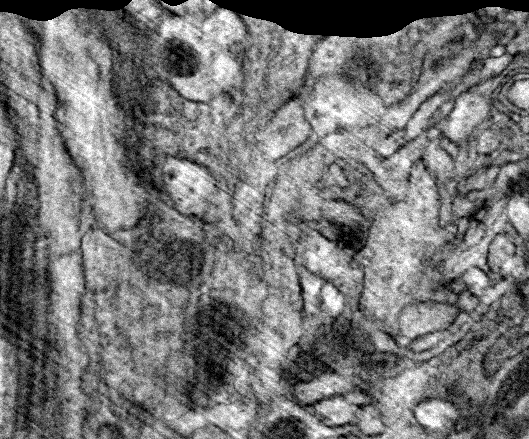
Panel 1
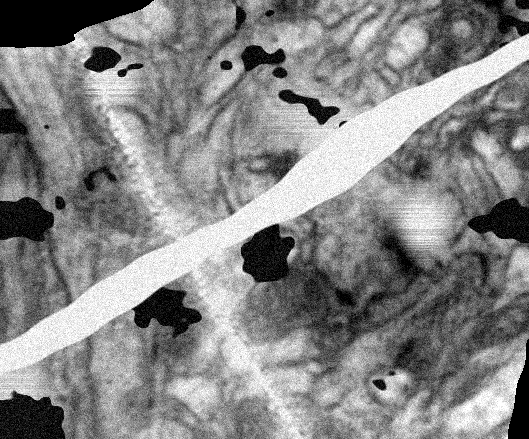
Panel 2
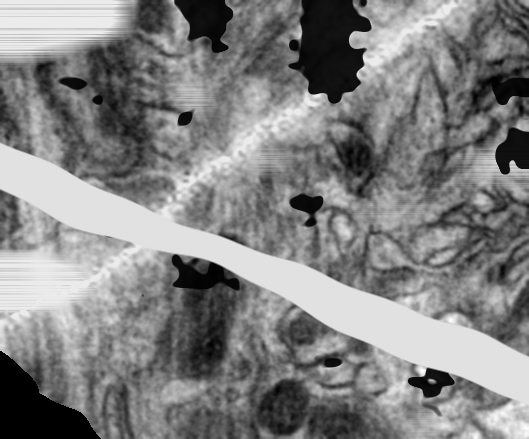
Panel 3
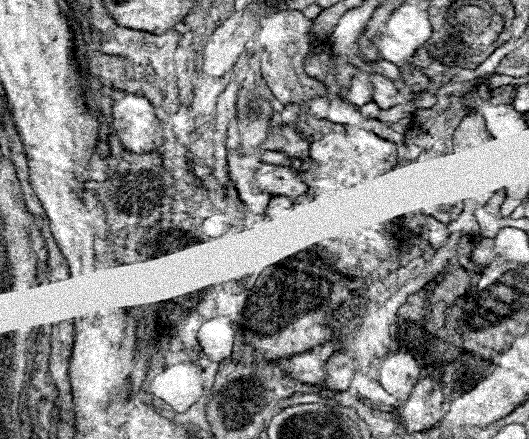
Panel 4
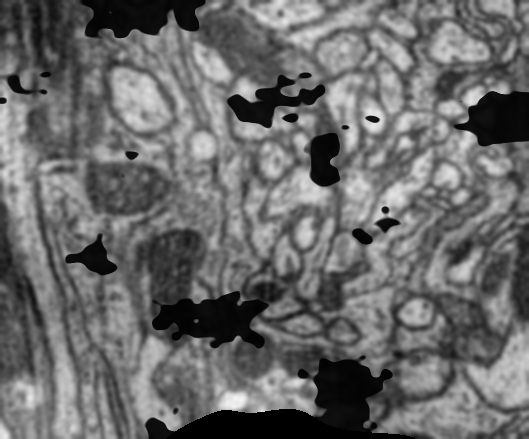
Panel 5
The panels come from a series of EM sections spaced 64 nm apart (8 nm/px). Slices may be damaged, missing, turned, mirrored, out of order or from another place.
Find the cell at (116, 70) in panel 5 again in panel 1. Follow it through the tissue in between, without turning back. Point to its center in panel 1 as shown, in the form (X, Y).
(191, 188)

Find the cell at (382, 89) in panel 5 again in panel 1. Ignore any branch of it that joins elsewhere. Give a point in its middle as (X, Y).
(405, 234)

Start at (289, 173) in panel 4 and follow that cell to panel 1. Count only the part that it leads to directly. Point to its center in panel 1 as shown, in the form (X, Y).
(320, 257)

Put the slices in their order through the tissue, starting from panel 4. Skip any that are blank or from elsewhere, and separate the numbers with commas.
4, 2, 1, 3, 5

